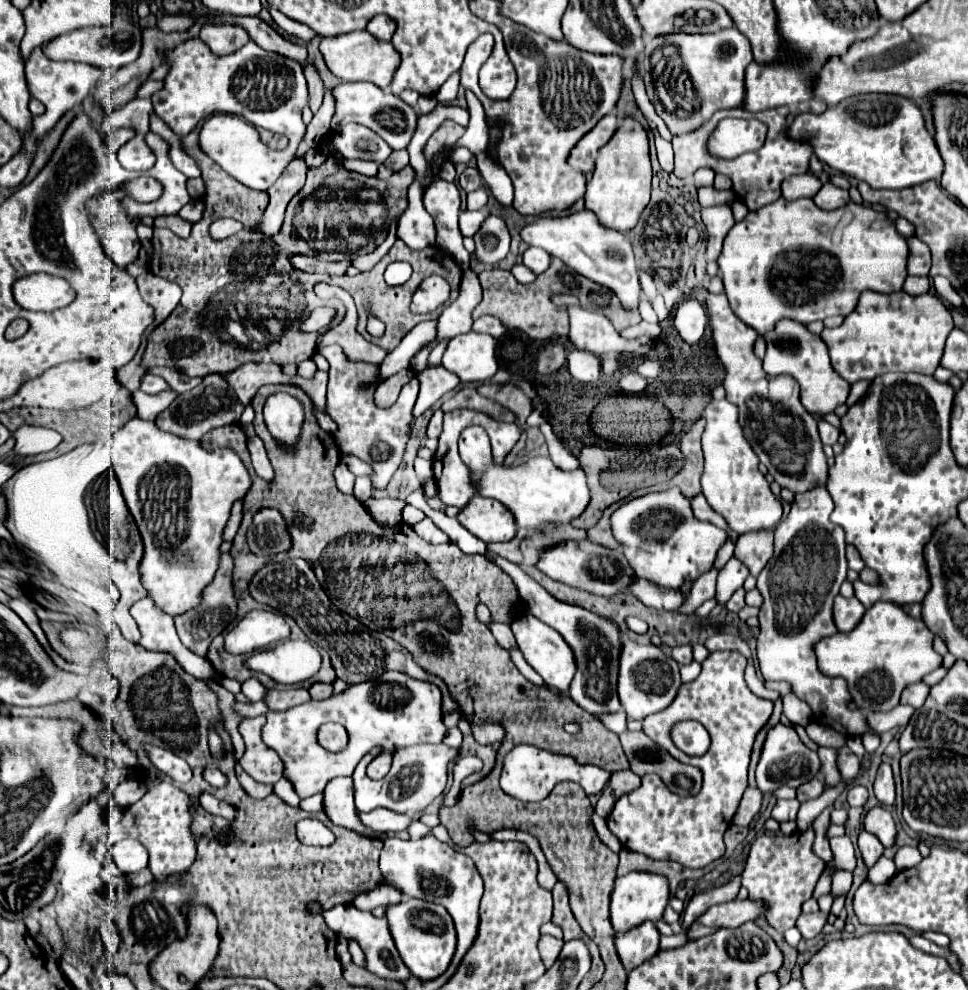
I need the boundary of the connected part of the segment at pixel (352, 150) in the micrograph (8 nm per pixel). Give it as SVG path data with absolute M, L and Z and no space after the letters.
M360 124L342 126L334 136L334 146L344 158L374 160L378 164L382 164L392 154L392 148L382 138L378 138L376 132Z

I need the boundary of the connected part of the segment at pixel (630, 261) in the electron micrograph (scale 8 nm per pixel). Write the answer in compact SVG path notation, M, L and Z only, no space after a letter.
M584 208L582 212L574 212L574 214L562 216L562 218L542 216L536 222L526 224L522 228L520 236L528 246L544 248L546 252L560 258L574 272L590 278L592 282L596 282L600 286L610 288L626 308L638 306L640 282L638 282L632 242L626 234L620 234L612 228L602 226L592 210Z

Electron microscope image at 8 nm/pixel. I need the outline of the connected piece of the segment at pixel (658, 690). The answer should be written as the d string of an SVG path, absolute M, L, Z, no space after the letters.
M624 640L620 648L620 666L618 666L618 696L630 720L644 720L648 714L660 712L670 706L678 688L680 688L678 662L672 656L664 654L662 648L654 644L638 644Z

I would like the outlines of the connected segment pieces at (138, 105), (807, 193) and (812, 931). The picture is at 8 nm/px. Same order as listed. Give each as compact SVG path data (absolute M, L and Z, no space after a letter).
M148 98L130 100L130 104L124 104L122 108L118 108L118 112L106 116L99 131L106 138L110 138L118 128L132 128L136 130L136 134L144 136L150 130L150 122L148 122L150 112L152 112L152 102Z
M804 172L804 174L788 176L788 178L782 182L782 196L784 196L786 200L814 198L820 188L822 188L822 182L820 182L812 172Z
M814 912L814 914L800 914L796 926L798 926L798 930L802 932L804 938L814 938L822 932L826 922L828 922L828 914Z

